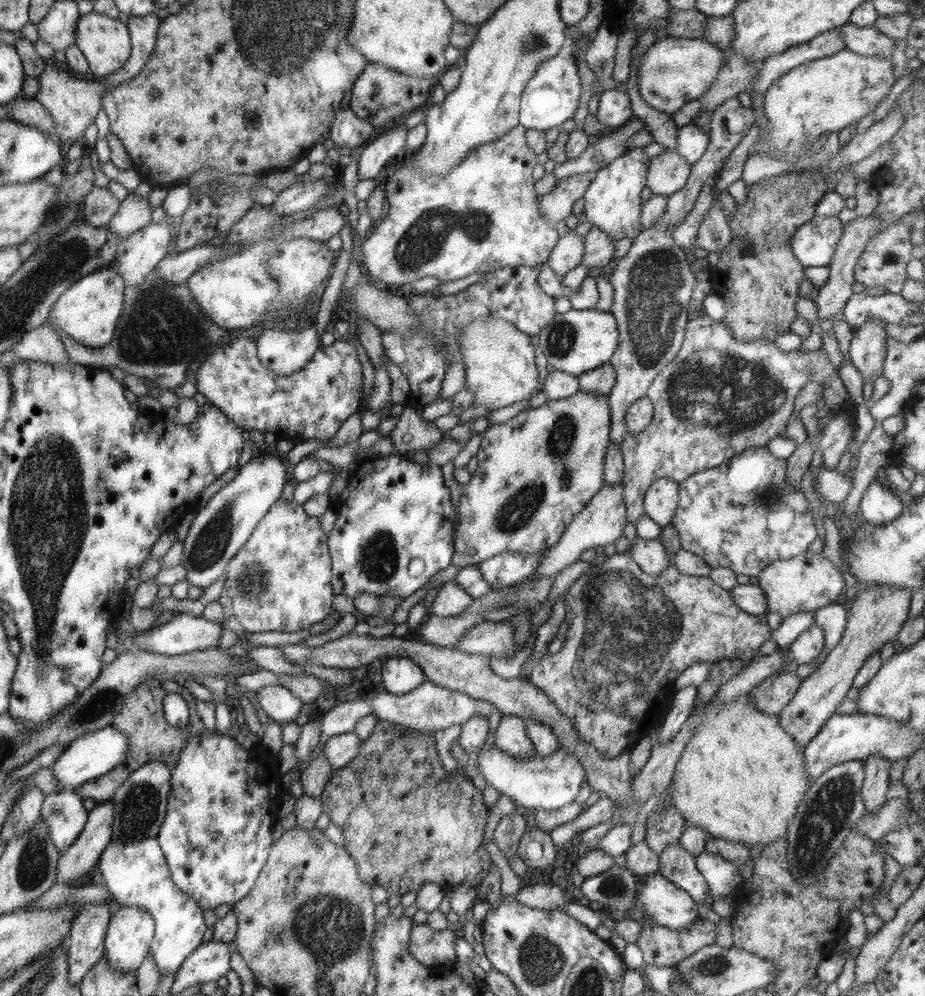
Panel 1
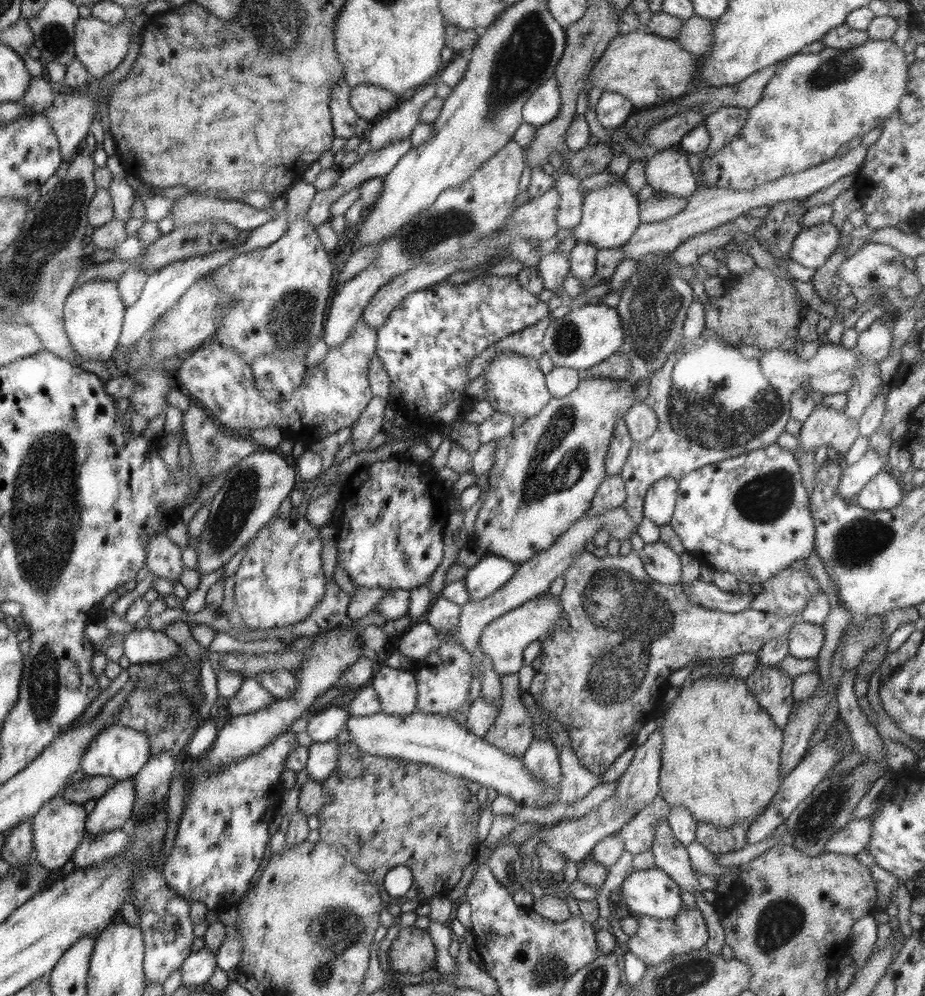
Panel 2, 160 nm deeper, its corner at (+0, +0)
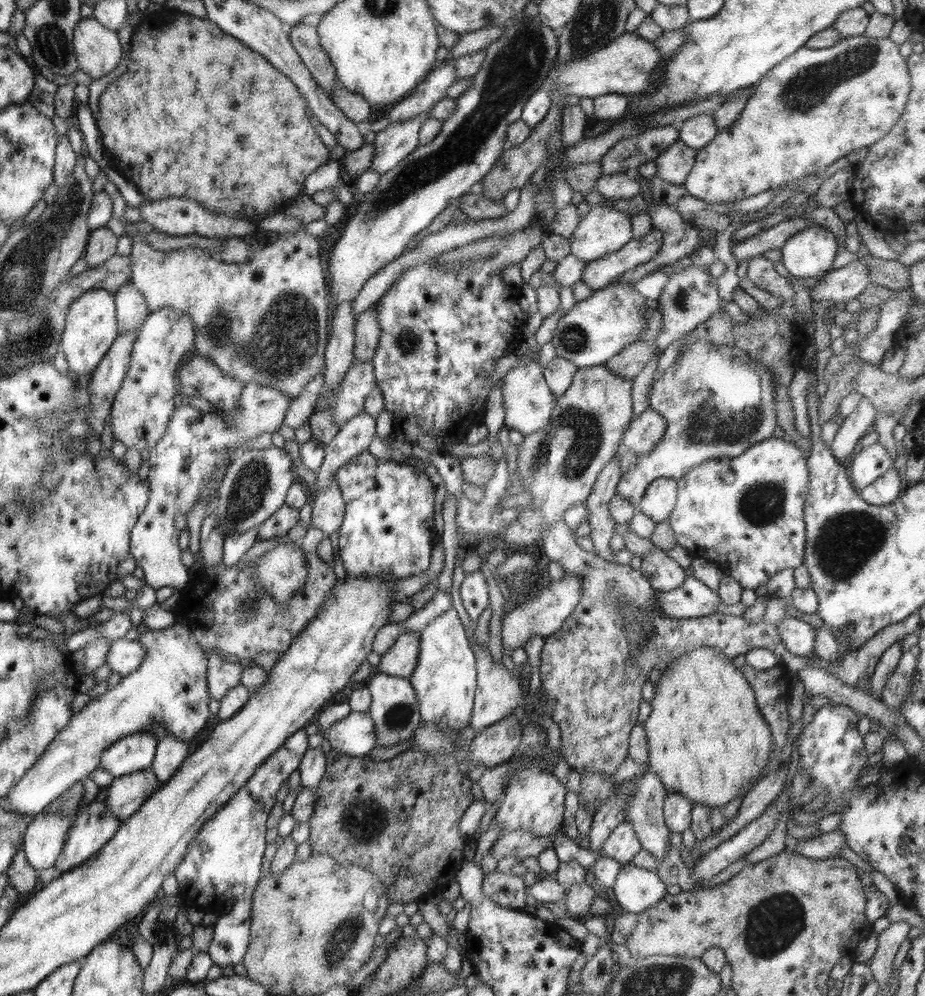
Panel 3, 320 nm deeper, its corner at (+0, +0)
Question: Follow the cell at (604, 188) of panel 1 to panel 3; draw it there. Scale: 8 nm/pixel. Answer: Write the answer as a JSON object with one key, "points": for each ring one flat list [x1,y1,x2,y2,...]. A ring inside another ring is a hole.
{"points":[[607,200,602,205,591,206,588,214,580,219,576,231,569,239,571,254,588,264,622,249,633,236,630,214,614,209,612,201]]}

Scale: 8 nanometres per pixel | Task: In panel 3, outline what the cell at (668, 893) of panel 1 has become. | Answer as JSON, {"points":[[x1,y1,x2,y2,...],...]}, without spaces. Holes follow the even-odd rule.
{"points":[[629,863,622,865,610,893,617,910,640,914,643,910,657,903,667,893,666,887,656,870,643,870]]}

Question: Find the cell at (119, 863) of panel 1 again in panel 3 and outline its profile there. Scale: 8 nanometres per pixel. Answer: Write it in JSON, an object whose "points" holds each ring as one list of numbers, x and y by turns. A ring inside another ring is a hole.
{"points":[[91,801,81,810,74,820,74,826,67,832,63,854,55,864,56,872,64,874,77,869,96,852,102,851,122,826,120,819,109,811,104,801]]}

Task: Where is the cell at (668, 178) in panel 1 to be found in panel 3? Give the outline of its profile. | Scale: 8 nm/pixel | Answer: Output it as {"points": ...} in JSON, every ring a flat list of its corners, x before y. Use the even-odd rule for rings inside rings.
{"points":[[678,139,654,159,657,166,656,175,670,184,683,185,693,167,696,155,695,148,690,148]]}

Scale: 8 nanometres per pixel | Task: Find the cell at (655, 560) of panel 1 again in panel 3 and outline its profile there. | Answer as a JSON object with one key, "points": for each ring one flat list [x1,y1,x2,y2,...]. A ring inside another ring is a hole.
{"points":[[655,548,644,556,639,571,650,581,652,588,662,592,673,591,676,590,676,588,680,588,687,579,686,569,675,560,672,560,662,548]]}

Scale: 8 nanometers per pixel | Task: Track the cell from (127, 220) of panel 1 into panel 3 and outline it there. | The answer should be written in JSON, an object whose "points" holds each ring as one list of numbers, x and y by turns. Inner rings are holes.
{"points":[[102,227,90,232,84,260,89,269,100,267,106,260,117,254,118,238,108,229]]}

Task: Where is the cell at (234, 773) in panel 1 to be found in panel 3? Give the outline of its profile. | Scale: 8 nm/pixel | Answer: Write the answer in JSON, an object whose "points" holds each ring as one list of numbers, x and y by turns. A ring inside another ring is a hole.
{"points":[[304,729,297,731,284,745,270,756,252,775,235,797,218,811,211,820,204,823,202,830,196,835,194,842,188,848,184,861,176,868,174,873,177,878,177,893,181,897,185,908,197,908,204,913,232,910,236,902,251,904,251,895,257,887,260,873,262,872,262,859,266,849,266,819,270,810,277,804,277,794,280,786,288,782,292,772,296,772,304,754,309,750,308,735]]}

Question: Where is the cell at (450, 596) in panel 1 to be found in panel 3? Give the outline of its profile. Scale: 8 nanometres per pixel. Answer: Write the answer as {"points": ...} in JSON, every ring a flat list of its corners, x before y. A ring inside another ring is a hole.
{"points":[[451,606,444,614,432,618,421,630,419,641,420,648,415,669,408,679,416,691,421,721,426,724,434,724,438,729,448,729,449,731,459,731,462,727,469,729,477,687,477,668,475,652,470,649,464,625,462,625,456,609]]}

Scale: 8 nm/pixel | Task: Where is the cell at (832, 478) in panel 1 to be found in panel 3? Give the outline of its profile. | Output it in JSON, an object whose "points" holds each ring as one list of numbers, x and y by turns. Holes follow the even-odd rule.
{"points":[[875,443,869,445,868,448,856,450,856,453,852,456,852,460,847,463,848,476,850,477,854,488,860,490,866,488,866,486,871,482,874,482,877,478,880,478,880,475,884,474,892,466,892,456,883,446]]}

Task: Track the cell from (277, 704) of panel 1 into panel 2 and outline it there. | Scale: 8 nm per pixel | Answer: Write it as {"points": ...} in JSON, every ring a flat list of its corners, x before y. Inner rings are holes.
{"points":[[253,676,243,679,241,689,228,700,226,707,230,716,250,715,269,705,276,696,272,696]]}

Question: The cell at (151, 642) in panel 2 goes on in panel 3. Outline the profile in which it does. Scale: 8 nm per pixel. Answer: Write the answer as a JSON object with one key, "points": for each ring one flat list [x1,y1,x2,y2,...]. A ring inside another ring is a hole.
{"points":[[126,637,112,641,105,656,105,663,114,674,125,677,132,674,142,664,145,650,140,641,130,641]]}

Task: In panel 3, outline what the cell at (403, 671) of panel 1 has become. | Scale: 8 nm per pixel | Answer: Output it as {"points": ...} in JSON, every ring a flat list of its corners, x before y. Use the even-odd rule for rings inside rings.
{"points":[[378,672,372,674,366,685,371,694,371,705,367,712,374,723,374,729,376,729,374,730,376,739,378,739,376,747,395,746,410,739,422,721,416,691,409,679]]}

